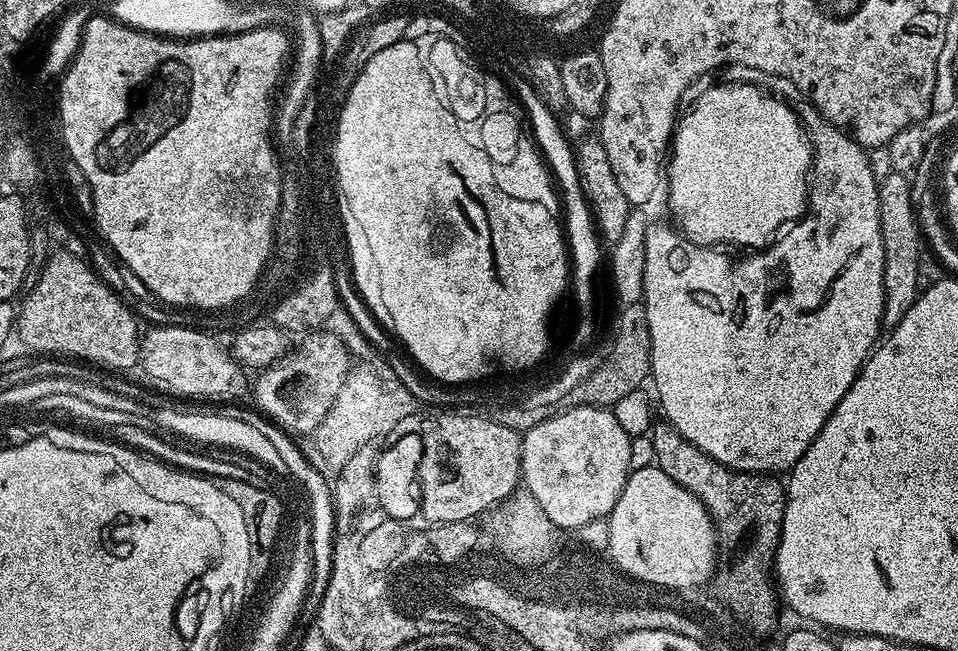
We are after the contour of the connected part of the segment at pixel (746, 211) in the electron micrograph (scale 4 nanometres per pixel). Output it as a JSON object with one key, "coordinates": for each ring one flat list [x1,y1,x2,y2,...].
{"coordinates":[[720,84,717,88,708,88,693,102,692,109,686,112,679,117,670,145,670,155,666,161,666,192,668,188,668,204,672,207,673,216,671,219,679,225,687,239,694,240,701,246,737,244,738,247,744,248,740,250,763,249,781,229,799,220,806,211,810,195,810,169,814,149,800,118,793,108,791,110,778,97,771,96,770,93,763,92,762,89,755,88,752,84]]}

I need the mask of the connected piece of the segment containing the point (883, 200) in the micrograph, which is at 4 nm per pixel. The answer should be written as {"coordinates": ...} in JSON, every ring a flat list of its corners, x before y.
{"coordinates":[[889,171,888,177,881,179,878,184,878,214,880,215,880,233,884,247,884,323,885,329,891,330,910,310,921,291,918,286,918,258,922,251,922,237,917,224,915,206,912,204,911,183,909,177,902,173]]}

